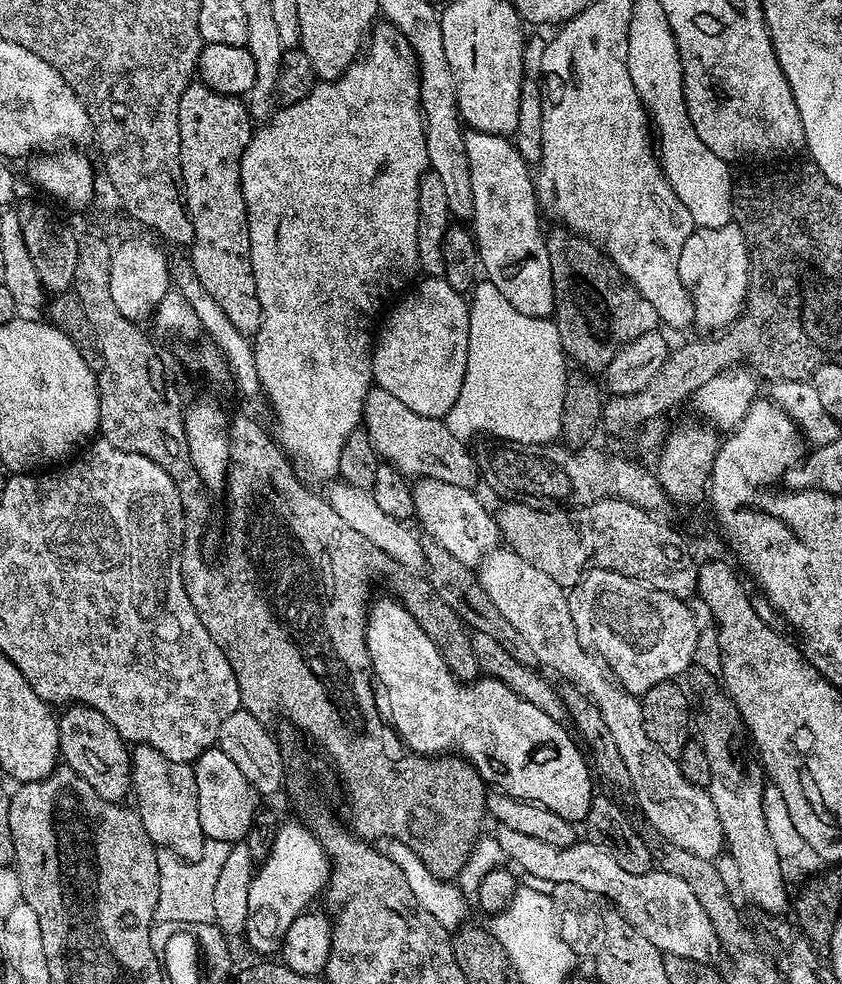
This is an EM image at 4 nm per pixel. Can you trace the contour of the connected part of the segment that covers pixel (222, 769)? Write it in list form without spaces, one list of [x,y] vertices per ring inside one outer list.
[[[218,746],[204,751],[194,761],[194,767],[198,782],[198,818],[202,822],[205,837],[209,840],[221,840],[230,846],[243,841],[255,824],[261,807],[259,804],[262,803],[254,786]]]

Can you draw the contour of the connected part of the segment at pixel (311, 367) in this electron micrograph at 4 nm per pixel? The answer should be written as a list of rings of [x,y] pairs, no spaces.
[[[388,26],[384,27],[377,27],[371,33],[362,55],[353,60],[351,66],[345,68],[339,78],[317,83],[316,87],[310,90],[310,94],[297,104],[290,104],[273,111],[270,119],[261,123],[253,131],[252,141],[244,147],[244,153],[240,159],[240,181],[248,211],[252,273],[258,290],[258,302],[262,306],[260,331],[254,337],[260,387],[263,395],[265,397],[268,395],[268,400],[272,403],[272,412],[276,415],[277,433],[275,432],[275,435],[278,437],[279,447],[291,457],[295,467],[303,475],[305,472],[312,480],[329,479],[328,481],[331,481],[339,473],[342,446],[346,446],[350,434],[361,427],[364,398],[374,384],[372,375],[374,328],[372,332],[371,320],[379,314],[380,307],[388,299],[391,301],[397,295],[395,292],[399,288],[407,289],[413,283],[412,275],[417,275],[420,266],[418,262],[418,194],[420,193],[420,179],[430,168],[424,133],[424,114],[420,110],[420,81],[413,57],[407,51],[404,53],[392,41],[393,29]]]

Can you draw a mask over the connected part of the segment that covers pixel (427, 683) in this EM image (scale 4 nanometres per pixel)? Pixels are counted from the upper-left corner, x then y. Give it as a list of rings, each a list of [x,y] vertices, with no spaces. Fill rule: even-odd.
[[[380,600],[373,608],[371,605],[366,616],[366,635],[375,679],[382,692],[384,687],[388,695],[388,708],[392,711],[391,727],[413,753],[432,758],[443,753],[440,752],[443,748],[456,748],[460,744],[461,750],[469,756],[467,759],[471,766],[485,781],[496,779],[495,787],[499,791],[527,800],[529,804],[541,804],[546,810],[554,810],[554,814],[567,820],[583,822],[594,795],[593,773],[581,745],[572,741],[571,734],[563,728],[565,725],[561,721],[550,718],[550,714],[542,714],[542,710],[526,702],[526,698],[518,698],[518,694],[514,694],[514,690],[501,680],[480,678],[462,686],[446,666],[438,646],[434,646],[426,630],[418,626],[401,601],[399,604],[396,600]]]

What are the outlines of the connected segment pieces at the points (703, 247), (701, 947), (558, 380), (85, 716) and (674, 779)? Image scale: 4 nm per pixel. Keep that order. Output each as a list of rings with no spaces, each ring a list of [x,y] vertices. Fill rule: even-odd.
[[[736,223],[692,231],[678,258],[678,278],[690,285],[692,324],[700,327],[704,334],[719,333],[733,324],[744,311],[744,301],[750,295],[751,274],[748,243]],[[692,276],[696,281],[692,281]]]
[[[501,827],[495,829],[494,837],[509,861],[513,860],[522,871],[545,880],[545,885],[574,882],[574,886],[582,886],[582,890],[597,897],[605,896],[612,903],[609,905],[615,906],[627,918],[630,926],[634,926],[642,938],[650,938],[650,942],[654,942],[654,946],[665,956],[708,962],[718,952],[714,926],[710,918],[706,918],[702,902],[694,898],[694,890],[690,890],[682,878],[674,878],[674,874],[659,870],[630,874],[630,870],[622,870],[622,866],[618,866],[618,862],[606,854],[606,850],[587,842],[577,842],[569,848],[555,848],[550,846],[550,842],[538,842],[538,838],[526,838],[526,834],[517,834],[515,830]]]
[[[487,278],[481,279],[470,293],[466,374],[462,390],[446,417],[450,434],[465,442],[471,441],[471,436],[476,436],[479,432],[485,432],[497,441],[516,437],[520,442],[530,442],[536,434],[532,432],[553,432],[558,427],[560,397],[566,390],[570,375],[570,369],[564,365],[564,360],[566,361],[566,353],[555,319],[518,314],[518,310],[514,310],[514,306],[510,306],[510,302],[498,294],[498,286],[491,284]]]
[[[83,702],[75,705],[68,706],[63,709],[59,713],[58,719],[60,721],[60,755],[62,757],[63,763],[76,771],[78,775],[81,776],[86,782],[90,782],[90,786],[92,789],[98,793],[102,798],[106,798],[107,800],[115,800],[117,802],[123,801],[125,798],[124,795],[129,795],[132,792],[132,757],[130,755],[129,745],[126,743],[124,737],[118,734],[118,730],[113,726],[112,723],[109,722],[102,714],[98,714],[98,710],[94,710],[93,708],[88,708],[83,704]]]
[[[497,546],[485,554],[478,565],[478,575],[482,590],[490,594],[490,602],[494,602],[506,622],[510,622],[510,626],[514,626],[514,630],[530,642],[537,665],[545,669],[553,668],[564,676],[562,678],[567,683],[582,689],[602,710],[602,718],[618,746],[618,755],[622,762],[626,762],[630,792],[636,795],[636,804],[648,819],[647,827],[653,828],[674,846],[680,846],[698,858],[715,861],[726,841],[711,795],[705,789],[686,782],[679,763],[673,757],[662,754],[658,746],[646,738],[640,700],[625,692],[612,673],[605,669],[604,661],[589,652],[578,638],[574,618],[570,618],[565,589],[554,582],[550,574],[542,574],[542,570],[530,566],[530,562],[507,546]]]

